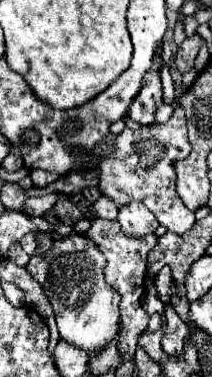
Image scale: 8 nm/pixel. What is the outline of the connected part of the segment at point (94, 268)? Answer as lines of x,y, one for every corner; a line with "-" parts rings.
82,235
56,239
52,249
44,253
42,249
36,249
26,267
32,279
36,279
42,285
54,309
54,319
60,337
84,349
88,355
94,355
94,351
100,351
104,345
108,345
108,341
112,341
120,319
120,295
104,281
104,267
106,259
100,253
100,249

